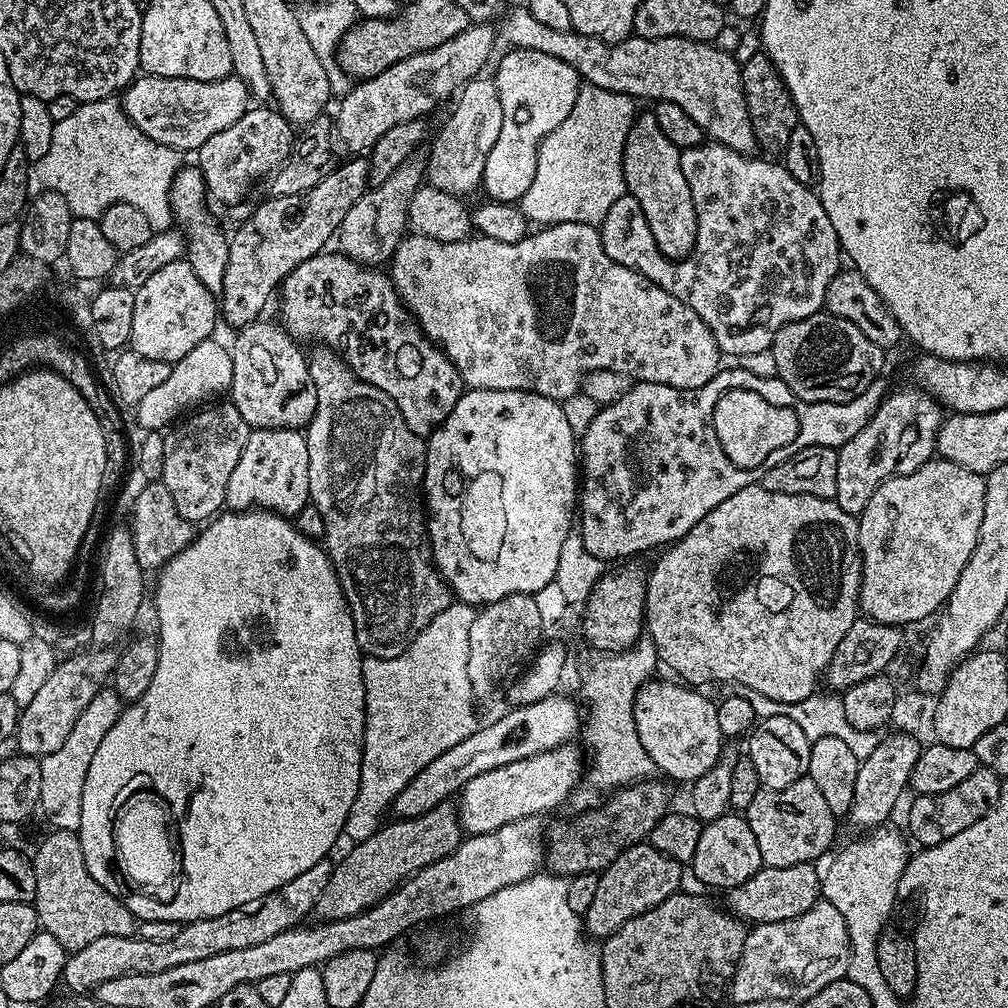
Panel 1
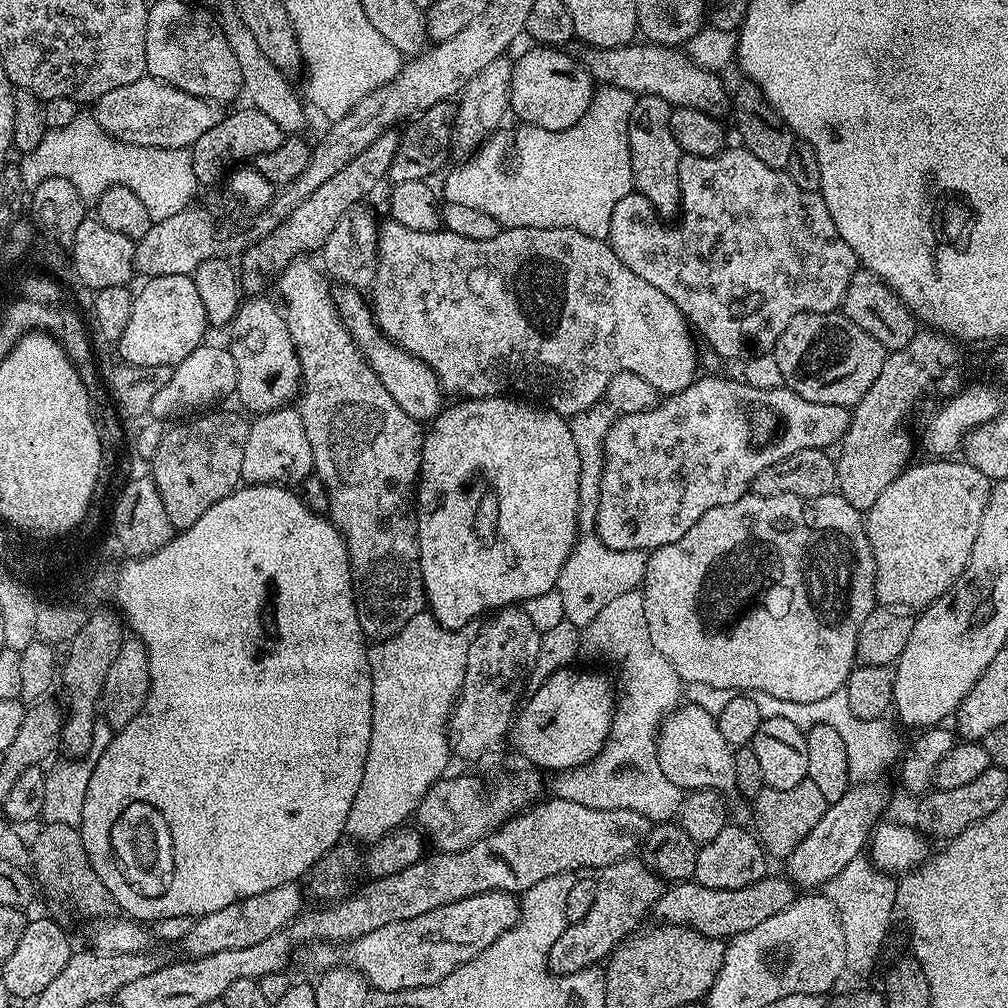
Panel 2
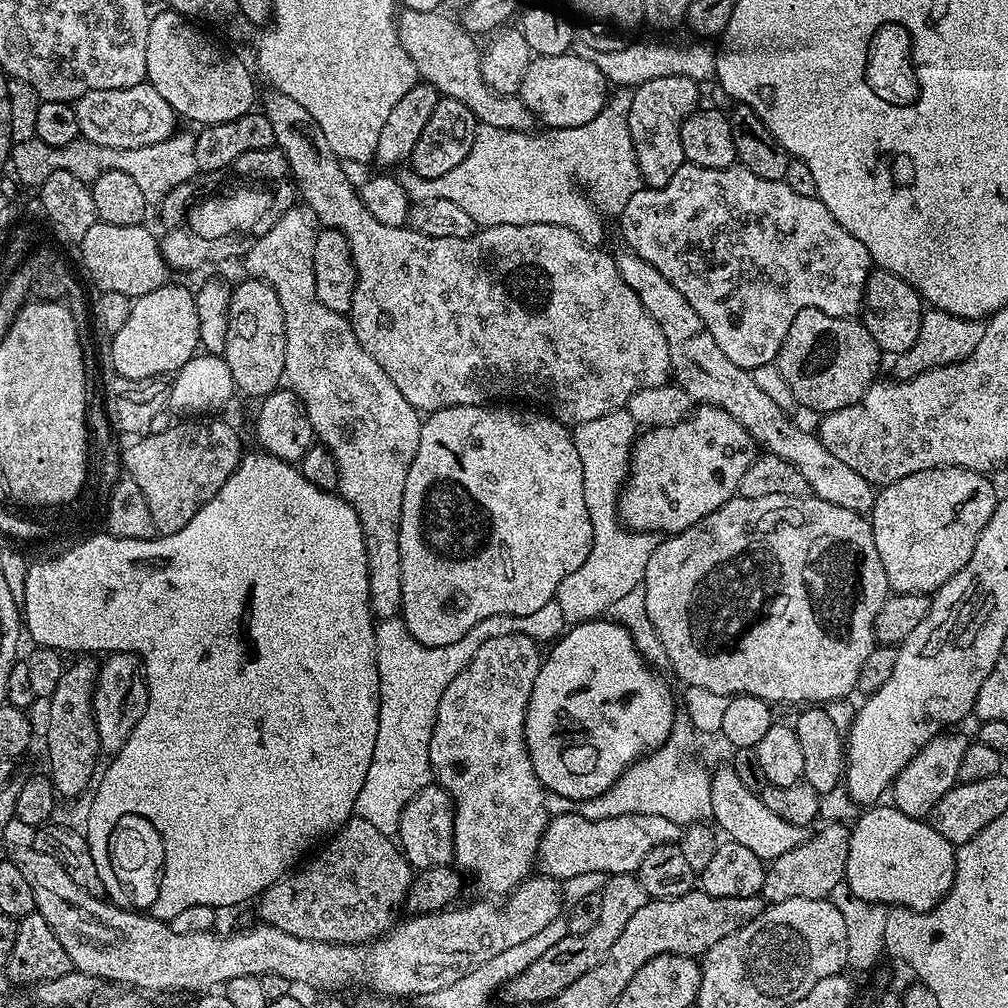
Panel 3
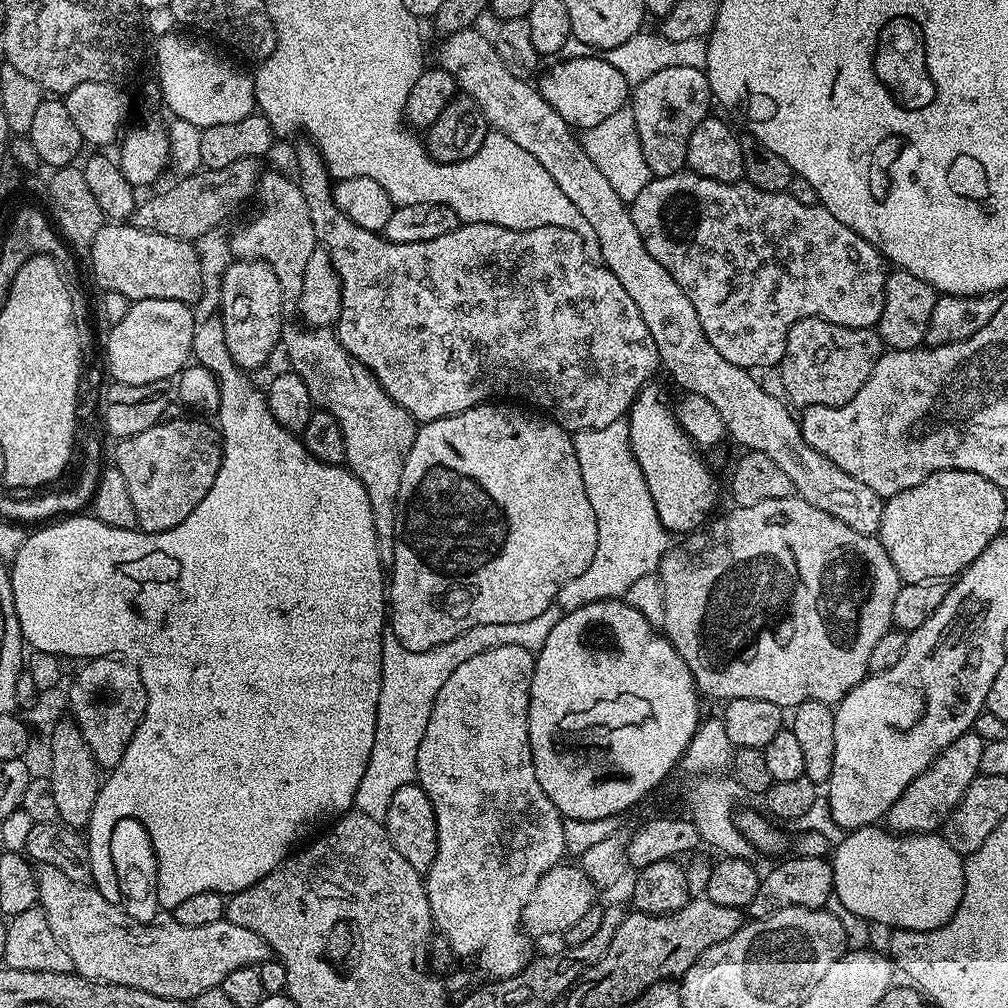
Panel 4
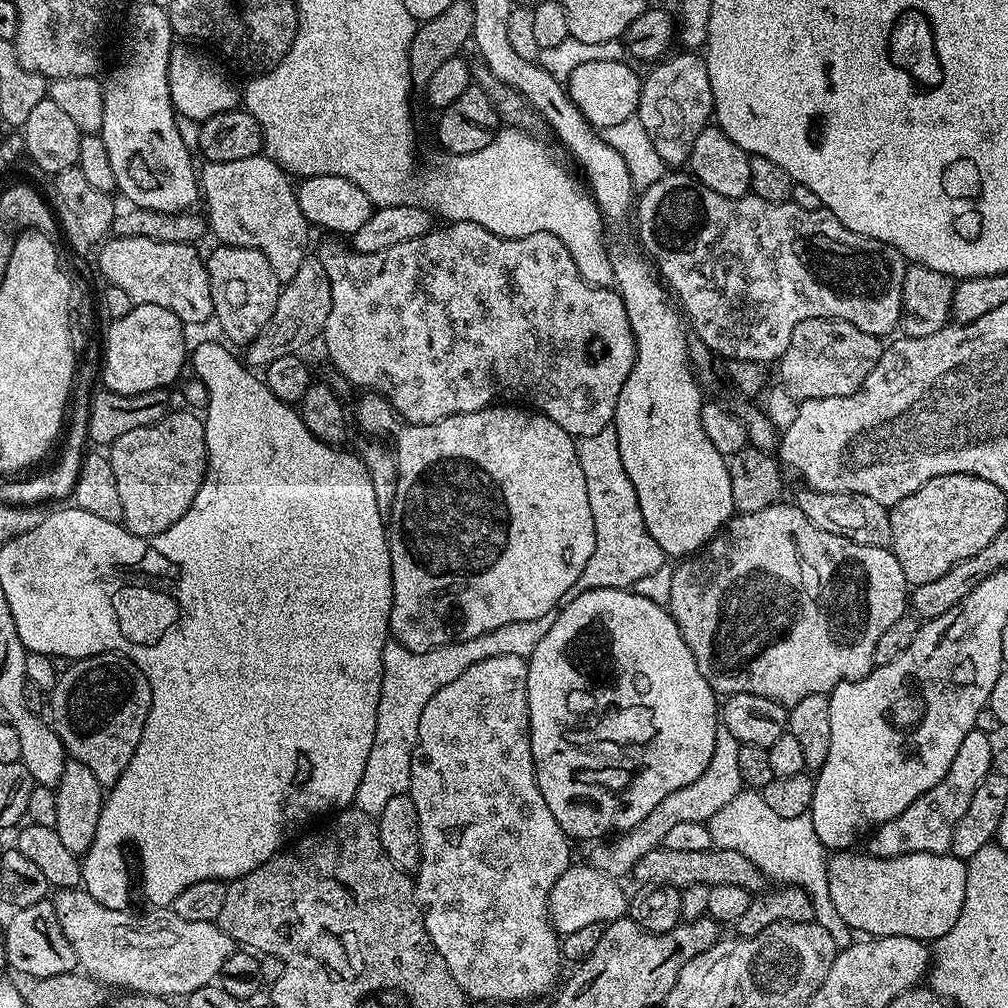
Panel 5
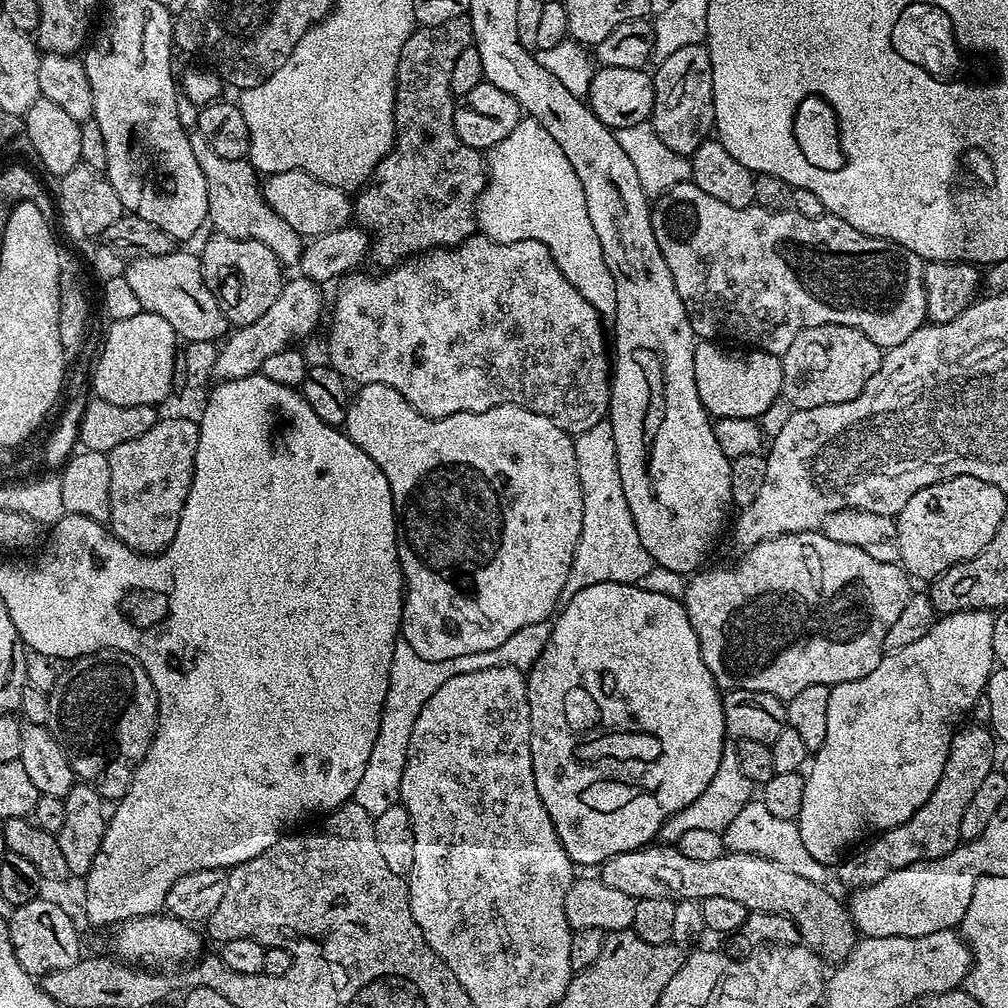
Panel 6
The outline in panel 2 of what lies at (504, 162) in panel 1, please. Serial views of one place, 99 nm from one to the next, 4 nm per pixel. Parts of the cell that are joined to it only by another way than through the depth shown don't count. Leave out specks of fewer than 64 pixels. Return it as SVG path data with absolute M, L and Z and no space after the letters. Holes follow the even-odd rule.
M532 46L529 52L524 52L515 57L512 65L512 94L510 97L510 112L517 116L520 122L533 128L545 128L546 130L562 130L579 122L586 114L586 110L592 101L594 81L588 69L579 59L567 56L567 51L556 46Z

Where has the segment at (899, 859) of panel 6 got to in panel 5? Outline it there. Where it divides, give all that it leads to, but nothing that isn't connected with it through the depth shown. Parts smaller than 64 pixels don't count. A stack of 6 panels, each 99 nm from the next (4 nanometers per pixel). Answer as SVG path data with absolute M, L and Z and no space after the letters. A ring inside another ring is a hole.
M975 730L962 738L962 746L958 746L958 755L950 762L950 770L946 770L946 778L938 782L922 798L914 798L898 818L890 818L890 822L879 825L871 833L868 840L867 855L890 858L911 852L929 852L945 855L952 847L954 826L958 826L958 818L966 814L966 806L970 806L970 798L974 798L974 790L978 790L978 782L986 778L992 771L993 737L987 732Z

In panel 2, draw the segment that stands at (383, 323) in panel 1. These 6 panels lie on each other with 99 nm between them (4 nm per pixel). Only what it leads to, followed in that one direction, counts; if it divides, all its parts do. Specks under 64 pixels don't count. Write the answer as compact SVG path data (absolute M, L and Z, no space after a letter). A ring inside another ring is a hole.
M345 287L339 297L335 297L336 311L340 313L340 321L348 328L352 335L352 341L358 346L358 350L366 358L366 362L378 374L378 378L390 390L390 398L410 414L418 422L431 422L440 415L446 404L446 396L440 386L440 379L422 362L409 355L407 351L400 348L392 340L387 340L376 324L372 310L367 299L364 300L355 288ZM445 399L445 400L444 400ZM425 420L425 421L424 421Z

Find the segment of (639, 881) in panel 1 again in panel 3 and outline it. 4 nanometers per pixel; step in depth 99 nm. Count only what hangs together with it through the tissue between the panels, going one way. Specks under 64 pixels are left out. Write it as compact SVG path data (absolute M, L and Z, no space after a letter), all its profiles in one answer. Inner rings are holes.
M632 874L608 876L604 887L599 889L599 894L602 898L602 911L598 923L587 934L566 935L558 942L554 942L554 946L550 946L550 950L546 950L542 958L530 962L530 966L522 970L522 974L508 981L506 991L508 991L510 1003L542 1006L547 1000L552 1000L558 994L562 994L566 986L578 982L578 978L582 978L586 970L594 970L594 966L598 966L598 962L606 958L610 946L614 946L618 934L622 934L622 929L626 927L626 922L630 922L635 912L642 910L642 906L650 899L646 890L642 890L639 880Z

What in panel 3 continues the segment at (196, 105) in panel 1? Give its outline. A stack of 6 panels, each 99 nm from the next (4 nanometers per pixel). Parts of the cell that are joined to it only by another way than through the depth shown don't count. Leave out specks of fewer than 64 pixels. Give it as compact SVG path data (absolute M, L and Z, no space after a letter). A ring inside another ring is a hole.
M147 82L122 90L90 90L75 101L74 107L81 137L98 146L154 146L154 142L170 138L178 128L178 117L170 102L166 102L166 98Z

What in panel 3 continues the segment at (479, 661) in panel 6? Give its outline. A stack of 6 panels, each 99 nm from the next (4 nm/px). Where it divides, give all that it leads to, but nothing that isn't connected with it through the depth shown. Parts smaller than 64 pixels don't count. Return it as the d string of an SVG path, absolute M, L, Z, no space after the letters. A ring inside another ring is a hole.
M553 598L542 606L542 610L534 610L534 614L525 616L503 616L494 614L494 618L482 618L478 626L470 626L458 642L450 642L450 646L426 646L417 642L408 632L403 619L399 615L381 619L376 624L376 665L380 679L380 709L378 710L378 738L374 742L374 758L370 758L370 770L366 770L366 782L362 782L362 790L358 790L358 802L355 815L359 819L370 822L374 830L382 830L382 834L392 836L400 824L402 810L406 810L406 802L418 794L427 784L433 783L434 773L430 762L430 734L434 730L434 722L438 714L438 702L442 702L442 694L446 694L446 686L466 670L470 658L478 654L478 646L490 642L490 638L502 638L502 634L526 634L537 642L552 642L565 631L562 618L562 606Z

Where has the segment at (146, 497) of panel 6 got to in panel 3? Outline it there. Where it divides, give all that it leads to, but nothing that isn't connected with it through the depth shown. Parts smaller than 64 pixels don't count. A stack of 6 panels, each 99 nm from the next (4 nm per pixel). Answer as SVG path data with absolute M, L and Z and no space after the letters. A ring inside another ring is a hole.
M200 418L197 424L176 422L164 433L147 433L133 439L136 441L128 449L123 449L123 471L138 482L138 490L142 490L146 506L150 506L150 518L154 518L154 526L161 536L182 530L182 526L186 526L186 522L190 522L190 518L194 518L194 514L198 514L198 510L202 510L202 506L206 506L206 502L210 502L210 498L214 498L214 494L226 486L226 478L230 478L230 474L234 474L240 465L242 447L239 434L226 421L216 419L220 418Z

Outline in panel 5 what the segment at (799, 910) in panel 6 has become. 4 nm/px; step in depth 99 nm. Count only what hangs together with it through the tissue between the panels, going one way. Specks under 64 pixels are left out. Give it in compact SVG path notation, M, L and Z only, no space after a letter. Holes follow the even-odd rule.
M661 846L650 850L631 870L633 877L637 876L641 885L668 884L672 888L685 889L695 884L729 884L730 886L742 886L749 890L760 890L766 884L766 878L750 862L750 858L738 854L738 850L726 850L715 846L706 850L670 850L666 846Z

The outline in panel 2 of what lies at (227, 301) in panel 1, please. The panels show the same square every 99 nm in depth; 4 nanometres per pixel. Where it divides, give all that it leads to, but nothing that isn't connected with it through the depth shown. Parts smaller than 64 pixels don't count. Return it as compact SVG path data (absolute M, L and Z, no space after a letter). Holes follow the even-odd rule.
M389 130L371 142L358 157L351 159L342 170L338 171L328 182L318 187L300 206L286 217L285 221L261 241L254 242L245 250L238 260L238 279L241 289L248 294L260 294L268 284L268 275L275 273L278 266L288 264L291 260L307 257L308 252L319 253L324 247L330 230L338 226L338 218L348 215L348 211L357 207L380 183L388 180L390 162L398 154L401 133Z

